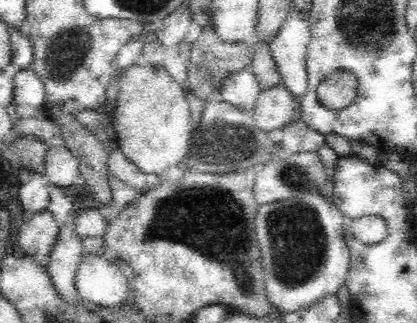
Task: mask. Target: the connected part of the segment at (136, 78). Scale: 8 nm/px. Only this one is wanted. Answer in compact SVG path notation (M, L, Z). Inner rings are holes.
M134 64L118 69L118 99L111 118L117 134L115 145L145 174L160 174L170 164L184 160L191 143L190 108L186 87L178 84L165 67Z

